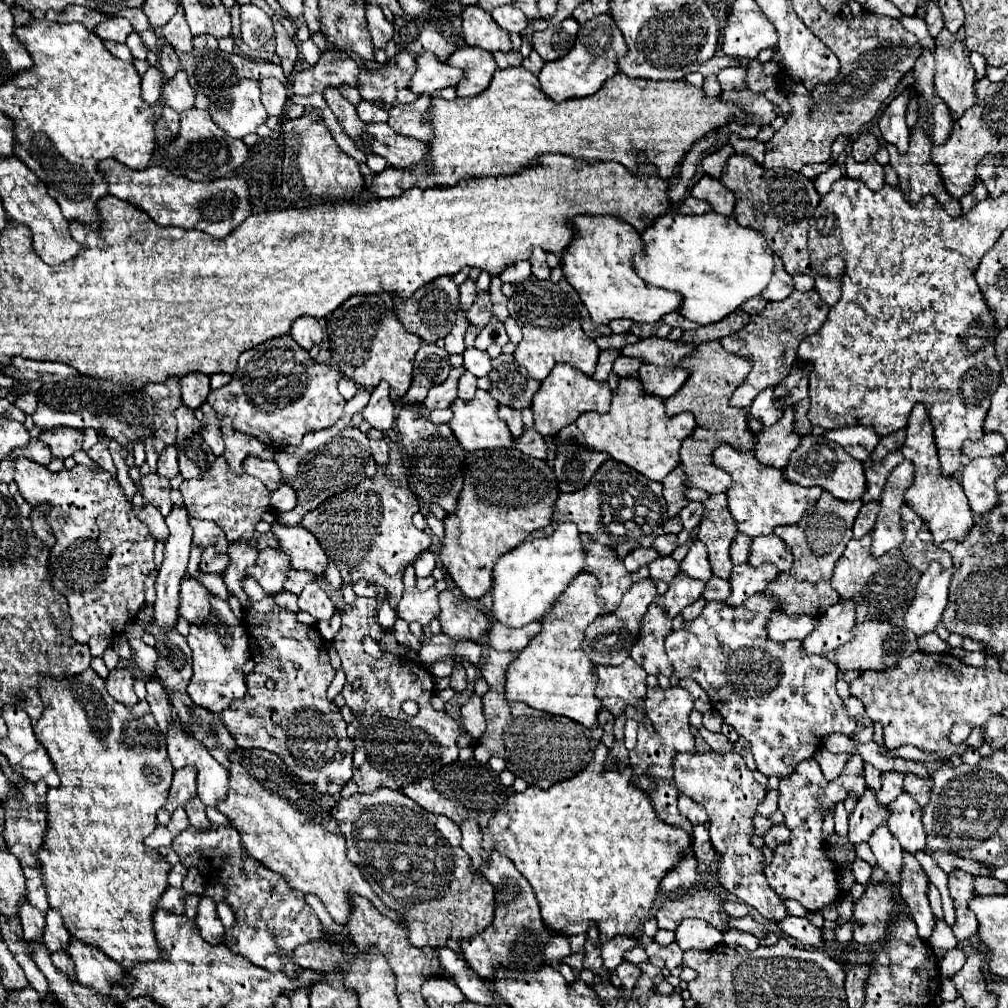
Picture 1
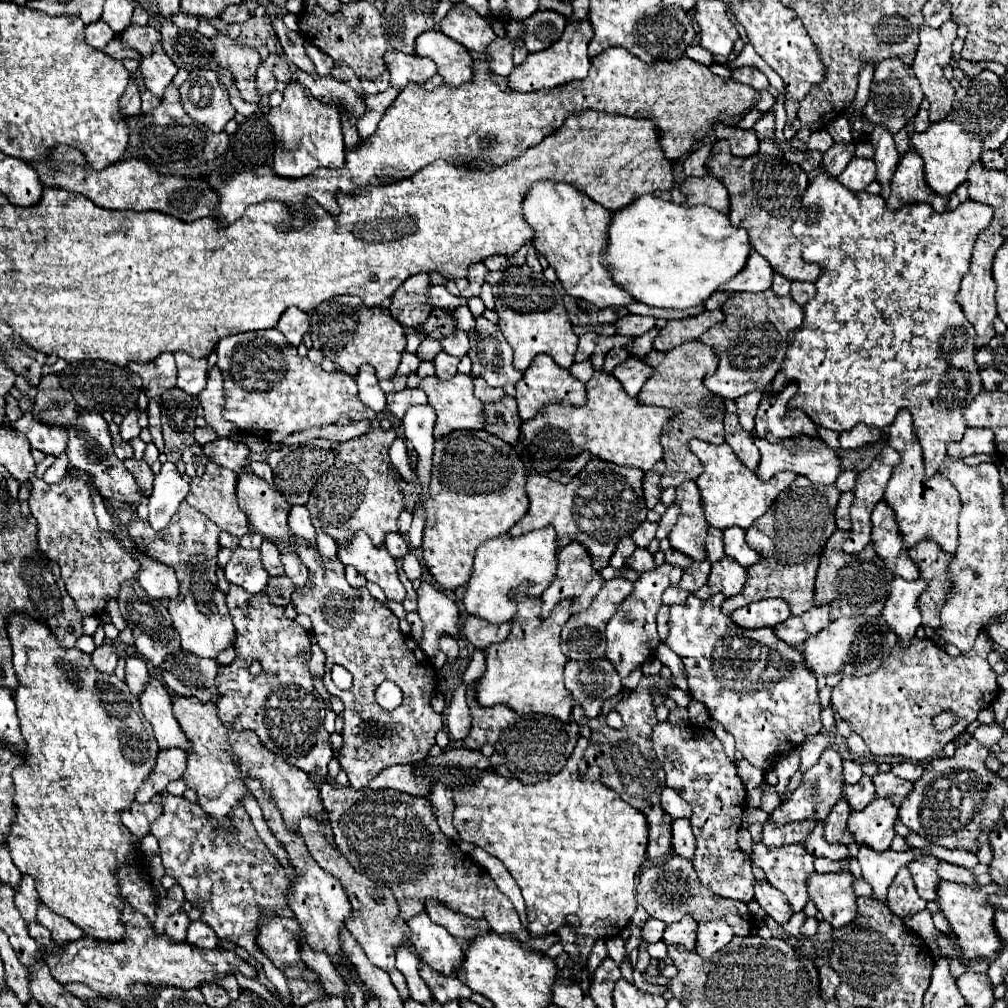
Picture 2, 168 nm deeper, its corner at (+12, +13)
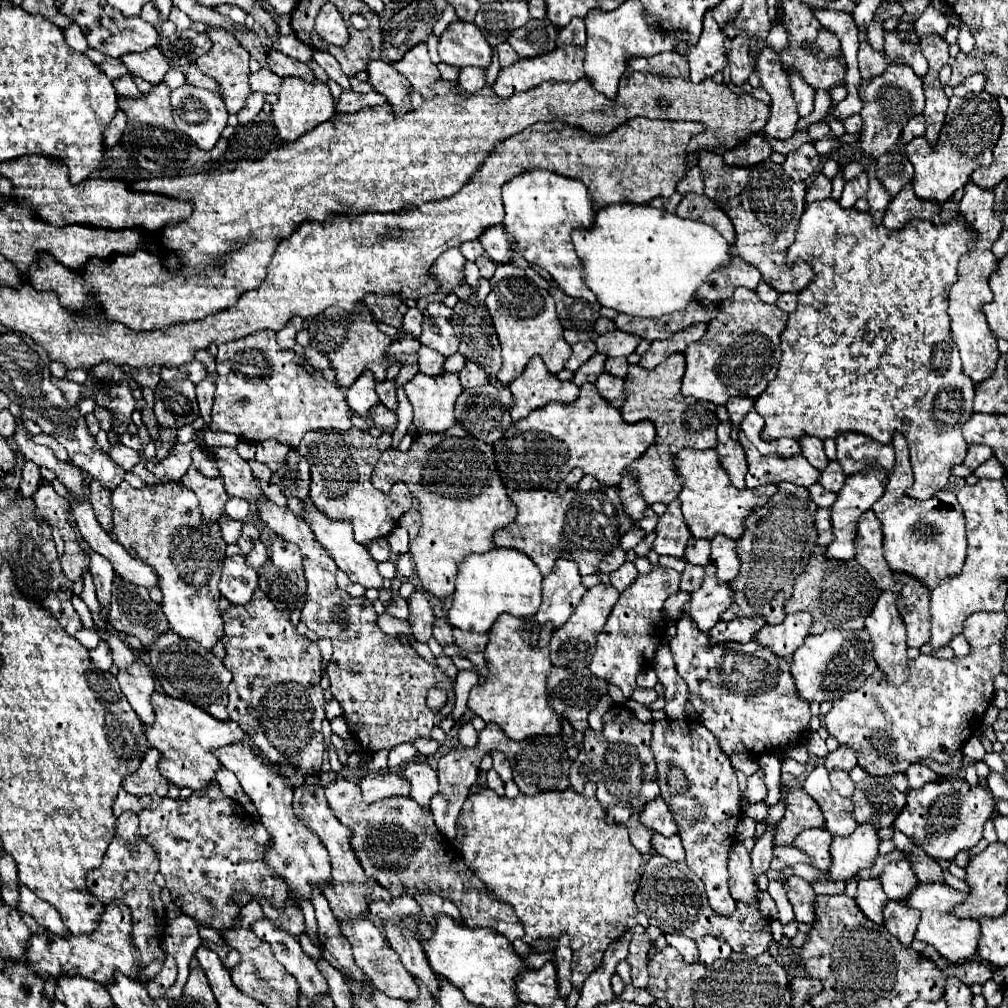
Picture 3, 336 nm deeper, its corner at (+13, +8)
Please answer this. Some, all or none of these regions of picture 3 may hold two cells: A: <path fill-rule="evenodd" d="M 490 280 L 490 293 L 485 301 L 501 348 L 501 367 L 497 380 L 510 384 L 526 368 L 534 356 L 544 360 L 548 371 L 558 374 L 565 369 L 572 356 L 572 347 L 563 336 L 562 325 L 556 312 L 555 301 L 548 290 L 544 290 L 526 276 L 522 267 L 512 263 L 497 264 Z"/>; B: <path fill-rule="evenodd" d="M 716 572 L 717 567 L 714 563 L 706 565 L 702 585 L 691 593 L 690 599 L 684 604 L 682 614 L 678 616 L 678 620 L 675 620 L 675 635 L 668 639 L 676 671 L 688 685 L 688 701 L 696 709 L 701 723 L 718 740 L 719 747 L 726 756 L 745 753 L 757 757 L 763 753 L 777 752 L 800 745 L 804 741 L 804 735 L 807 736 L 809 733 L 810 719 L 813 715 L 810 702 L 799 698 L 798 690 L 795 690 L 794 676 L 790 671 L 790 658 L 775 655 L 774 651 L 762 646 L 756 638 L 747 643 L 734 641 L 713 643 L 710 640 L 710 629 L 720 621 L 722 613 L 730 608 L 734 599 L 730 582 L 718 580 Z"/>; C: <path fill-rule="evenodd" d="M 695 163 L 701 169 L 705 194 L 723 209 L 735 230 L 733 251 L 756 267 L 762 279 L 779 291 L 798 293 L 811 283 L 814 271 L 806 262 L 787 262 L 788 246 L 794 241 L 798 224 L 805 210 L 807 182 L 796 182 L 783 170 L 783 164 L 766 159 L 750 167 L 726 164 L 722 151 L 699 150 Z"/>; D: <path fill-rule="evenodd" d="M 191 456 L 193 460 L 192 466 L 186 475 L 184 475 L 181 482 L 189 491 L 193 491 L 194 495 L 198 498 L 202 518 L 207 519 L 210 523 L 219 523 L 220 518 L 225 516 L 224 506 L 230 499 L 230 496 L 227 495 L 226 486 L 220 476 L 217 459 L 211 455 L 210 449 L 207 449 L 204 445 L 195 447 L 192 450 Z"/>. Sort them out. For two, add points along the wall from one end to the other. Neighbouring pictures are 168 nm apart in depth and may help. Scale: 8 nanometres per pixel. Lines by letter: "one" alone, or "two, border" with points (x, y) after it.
A: one
B: two, border (682, 612), (699, 629), (708, 632)
C: one
D: two, border (192, 466), (206, 476), (219, 476)

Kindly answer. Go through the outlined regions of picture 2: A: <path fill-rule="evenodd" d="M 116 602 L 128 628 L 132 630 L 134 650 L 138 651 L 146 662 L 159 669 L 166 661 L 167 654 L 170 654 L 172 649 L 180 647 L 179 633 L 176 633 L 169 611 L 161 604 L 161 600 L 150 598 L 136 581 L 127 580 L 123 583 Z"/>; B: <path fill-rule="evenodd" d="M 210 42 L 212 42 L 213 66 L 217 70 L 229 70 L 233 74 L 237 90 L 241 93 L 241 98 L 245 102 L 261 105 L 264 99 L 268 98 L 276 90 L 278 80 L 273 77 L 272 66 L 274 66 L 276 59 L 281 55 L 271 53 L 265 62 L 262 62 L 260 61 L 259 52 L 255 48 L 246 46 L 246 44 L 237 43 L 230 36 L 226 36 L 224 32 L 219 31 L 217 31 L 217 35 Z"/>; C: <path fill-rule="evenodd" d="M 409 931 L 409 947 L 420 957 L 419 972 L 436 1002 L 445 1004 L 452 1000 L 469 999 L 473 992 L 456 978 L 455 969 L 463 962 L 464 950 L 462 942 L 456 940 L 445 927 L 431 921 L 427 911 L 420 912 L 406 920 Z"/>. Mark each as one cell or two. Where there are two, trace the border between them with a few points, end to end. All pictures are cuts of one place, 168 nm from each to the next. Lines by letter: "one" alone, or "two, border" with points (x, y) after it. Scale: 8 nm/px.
A: one
B: two, border (262, 62), (256, 68), (255, 88), (256, 92), (263, 99)
C: two, border (420, 961), (423, 960), (441, 973), (454, 975)

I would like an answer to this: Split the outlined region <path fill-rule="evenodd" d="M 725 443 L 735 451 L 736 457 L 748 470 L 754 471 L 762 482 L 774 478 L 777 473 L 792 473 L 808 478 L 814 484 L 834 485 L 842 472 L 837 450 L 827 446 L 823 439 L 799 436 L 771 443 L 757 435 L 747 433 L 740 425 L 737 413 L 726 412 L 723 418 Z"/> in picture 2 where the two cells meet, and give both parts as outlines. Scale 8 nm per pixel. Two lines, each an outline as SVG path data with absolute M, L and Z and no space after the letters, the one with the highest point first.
M726 412L723 418L725 443L735 451L736 457L748 470L754 471L759 465L760 453L753 443L754 434L747 433L740 425L737 413Z
M754 435L753 443L760 453L759 465L754 473L762 482L771 480L777 473L786 472L808 478L808 481L814 484L834 485L842 472L837 450L831 449L820 438L809 438L801 435L798 438L789 438L771 443Z

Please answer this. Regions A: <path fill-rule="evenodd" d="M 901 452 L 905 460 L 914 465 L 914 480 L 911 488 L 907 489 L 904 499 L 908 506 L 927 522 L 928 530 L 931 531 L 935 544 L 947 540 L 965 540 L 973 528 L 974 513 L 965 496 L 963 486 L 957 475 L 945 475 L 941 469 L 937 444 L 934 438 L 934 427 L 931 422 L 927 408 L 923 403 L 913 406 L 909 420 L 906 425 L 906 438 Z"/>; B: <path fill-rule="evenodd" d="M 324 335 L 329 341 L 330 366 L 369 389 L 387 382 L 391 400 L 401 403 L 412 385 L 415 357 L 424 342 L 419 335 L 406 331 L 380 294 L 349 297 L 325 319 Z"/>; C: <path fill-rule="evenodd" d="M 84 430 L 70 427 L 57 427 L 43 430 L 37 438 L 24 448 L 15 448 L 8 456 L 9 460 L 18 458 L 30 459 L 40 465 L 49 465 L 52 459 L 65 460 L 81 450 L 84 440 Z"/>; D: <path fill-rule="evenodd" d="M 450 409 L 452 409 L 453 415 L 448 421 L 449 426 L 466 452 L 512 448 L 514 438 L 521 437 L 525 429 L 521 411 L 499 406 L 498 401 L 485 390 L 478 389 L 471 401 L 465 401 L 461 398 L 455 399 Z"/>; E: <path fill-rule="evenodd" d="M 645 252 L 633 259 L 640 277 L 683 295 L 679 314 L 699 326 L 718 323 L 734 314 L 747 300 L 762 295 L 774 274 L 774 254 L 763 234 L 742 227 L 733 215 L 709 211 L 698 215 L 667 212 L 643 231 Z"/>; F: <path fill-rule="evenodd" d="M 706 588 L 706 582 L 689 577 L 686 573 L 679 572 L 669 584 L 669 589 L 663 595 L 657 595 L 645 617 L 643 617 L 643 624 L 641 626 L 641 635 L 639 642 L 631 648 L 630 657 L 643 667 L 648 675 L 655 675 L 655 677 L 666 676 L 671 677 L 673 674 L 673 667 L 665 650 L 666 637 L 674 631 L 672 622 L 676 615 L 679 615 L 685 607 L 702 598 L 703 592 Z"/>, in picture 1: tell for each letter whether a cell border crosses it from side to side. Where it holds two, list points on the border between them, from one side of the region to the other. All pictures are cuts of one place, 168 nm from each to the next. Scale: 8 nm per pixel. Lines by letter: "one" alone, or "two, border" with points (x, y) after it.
A: one
B: one
C: two, border (35, 438), (44, 442), (54, 457)
D: two, border (499, 406), (497, 413), (507, 424), (508, 430), (514, 437)
E: one
F: one

